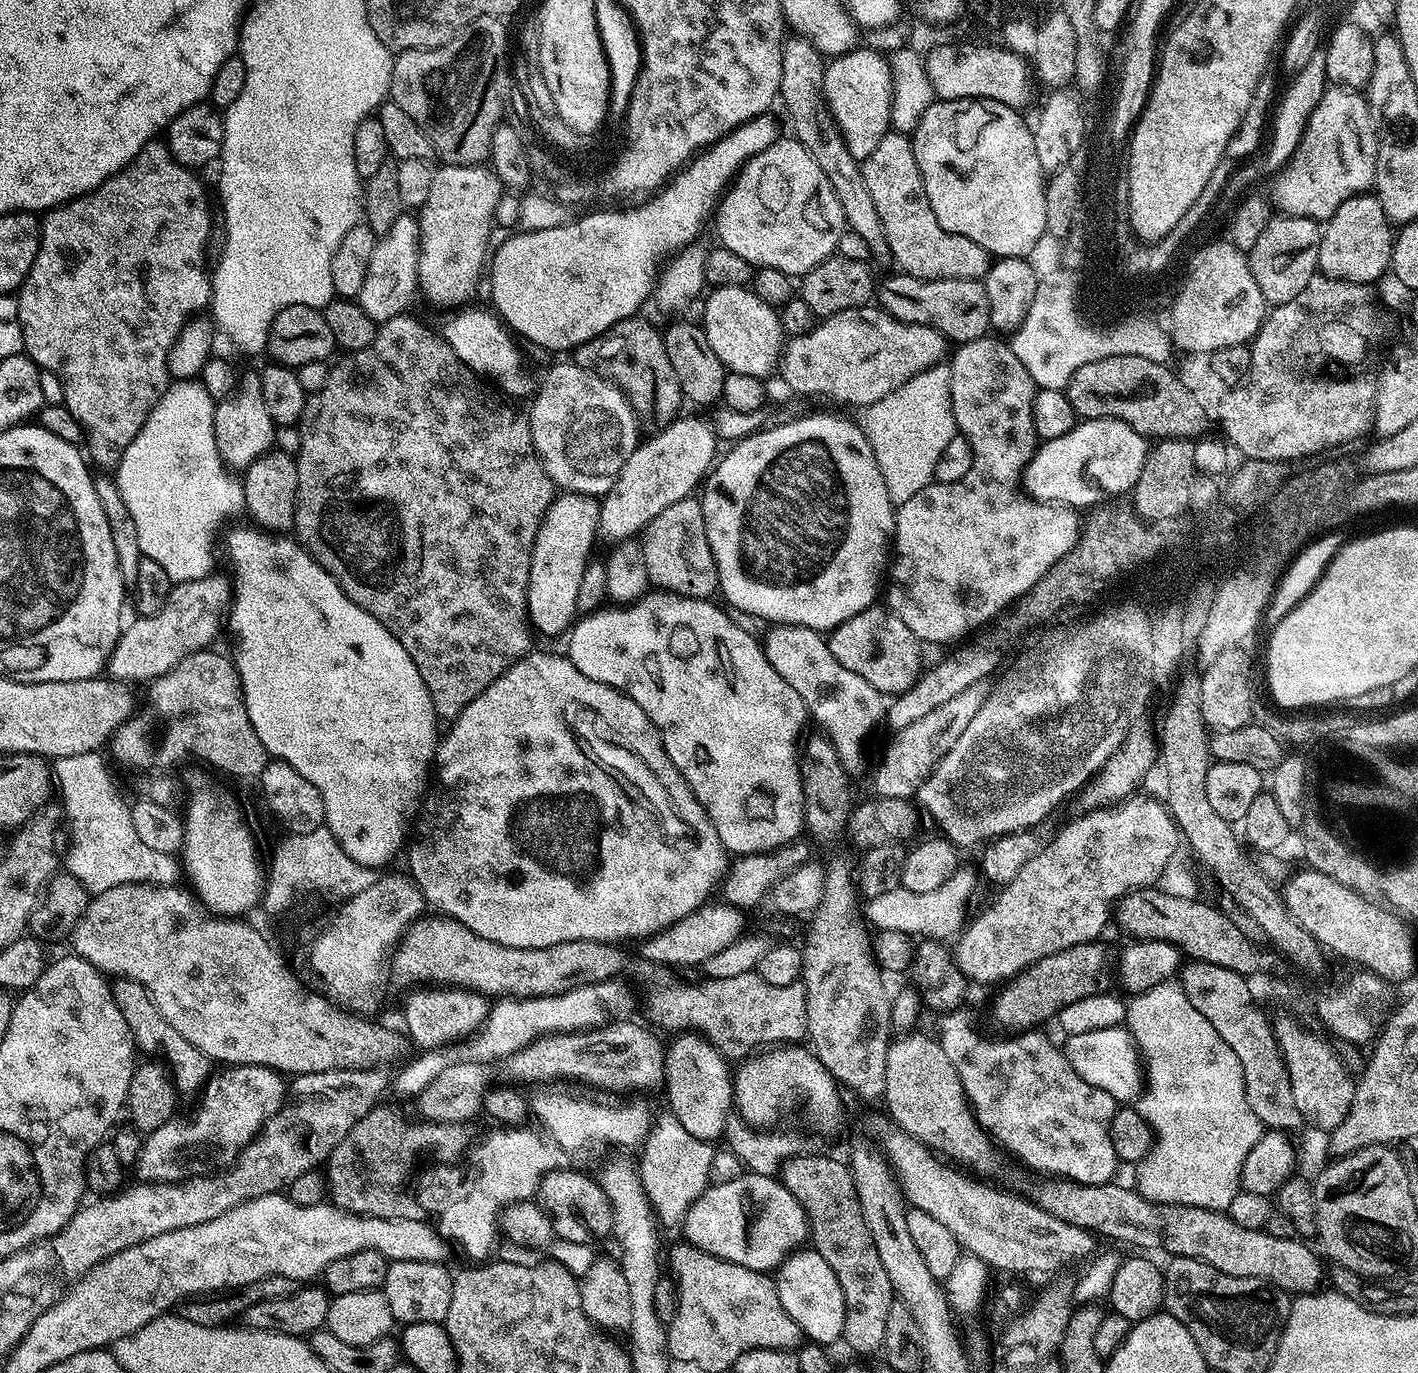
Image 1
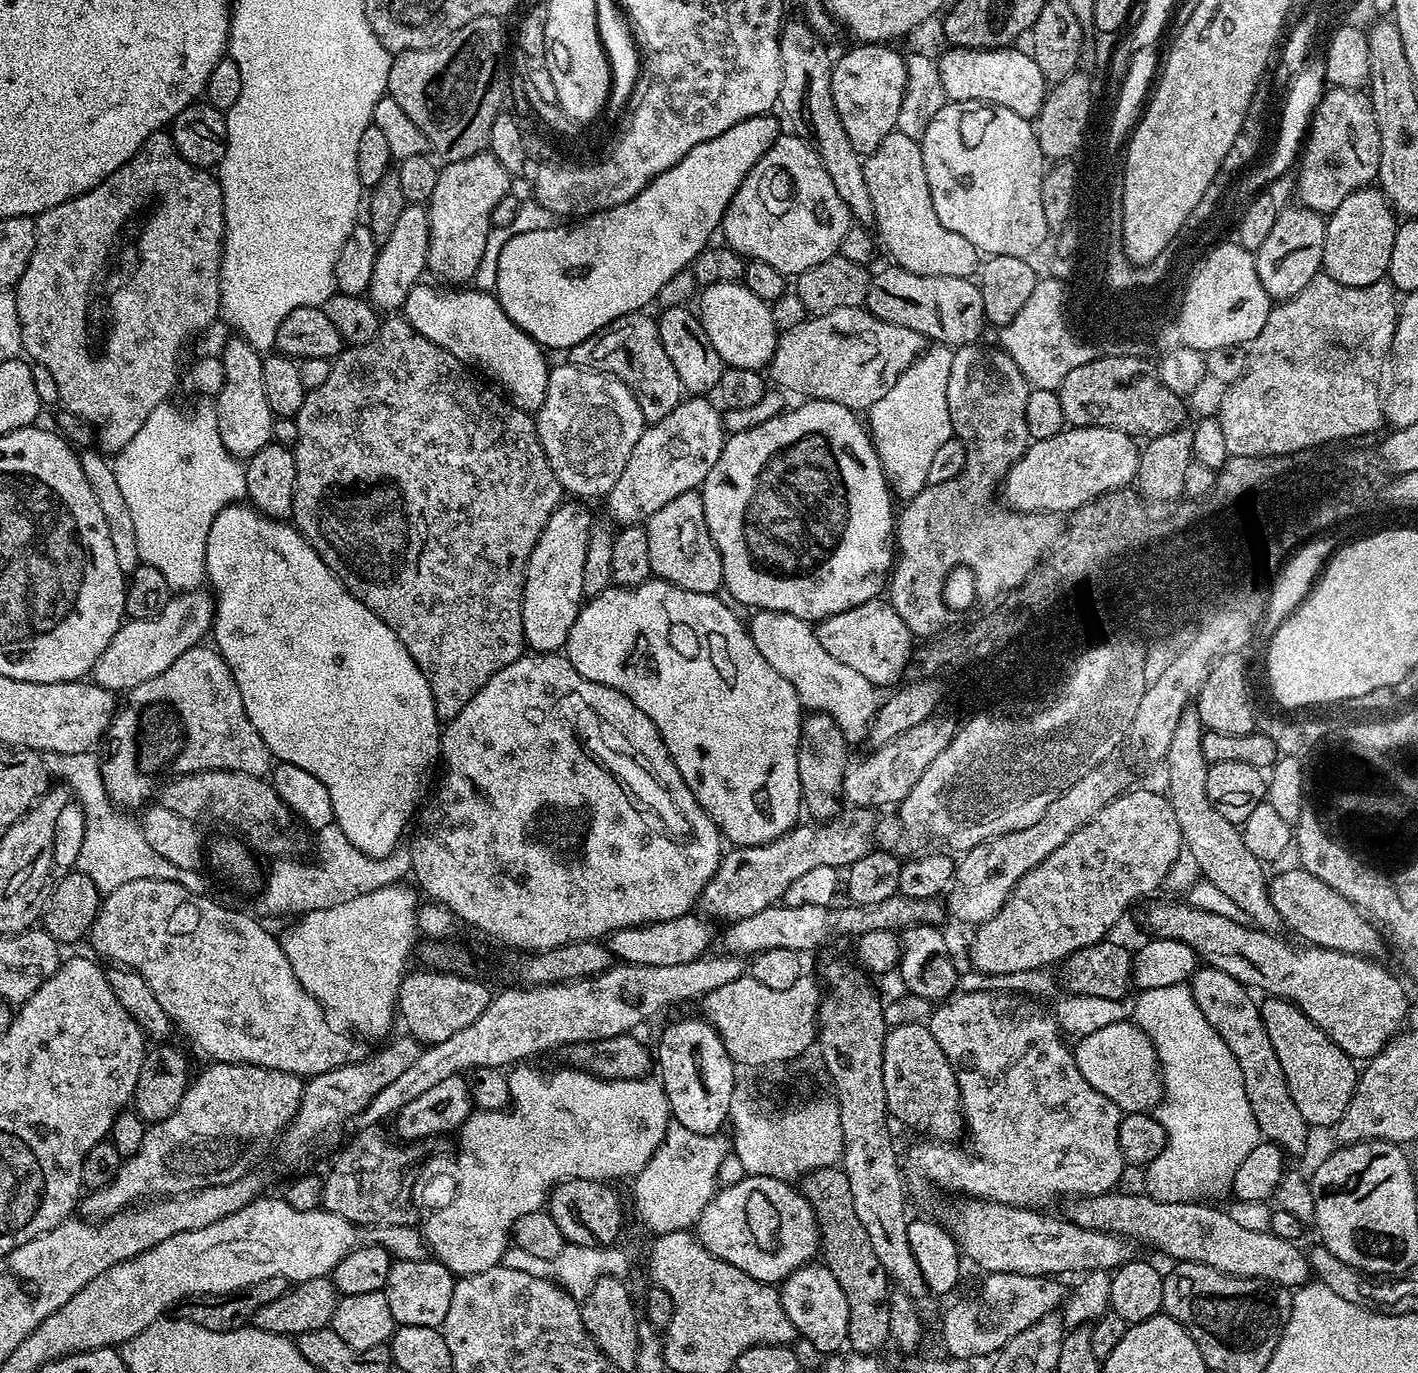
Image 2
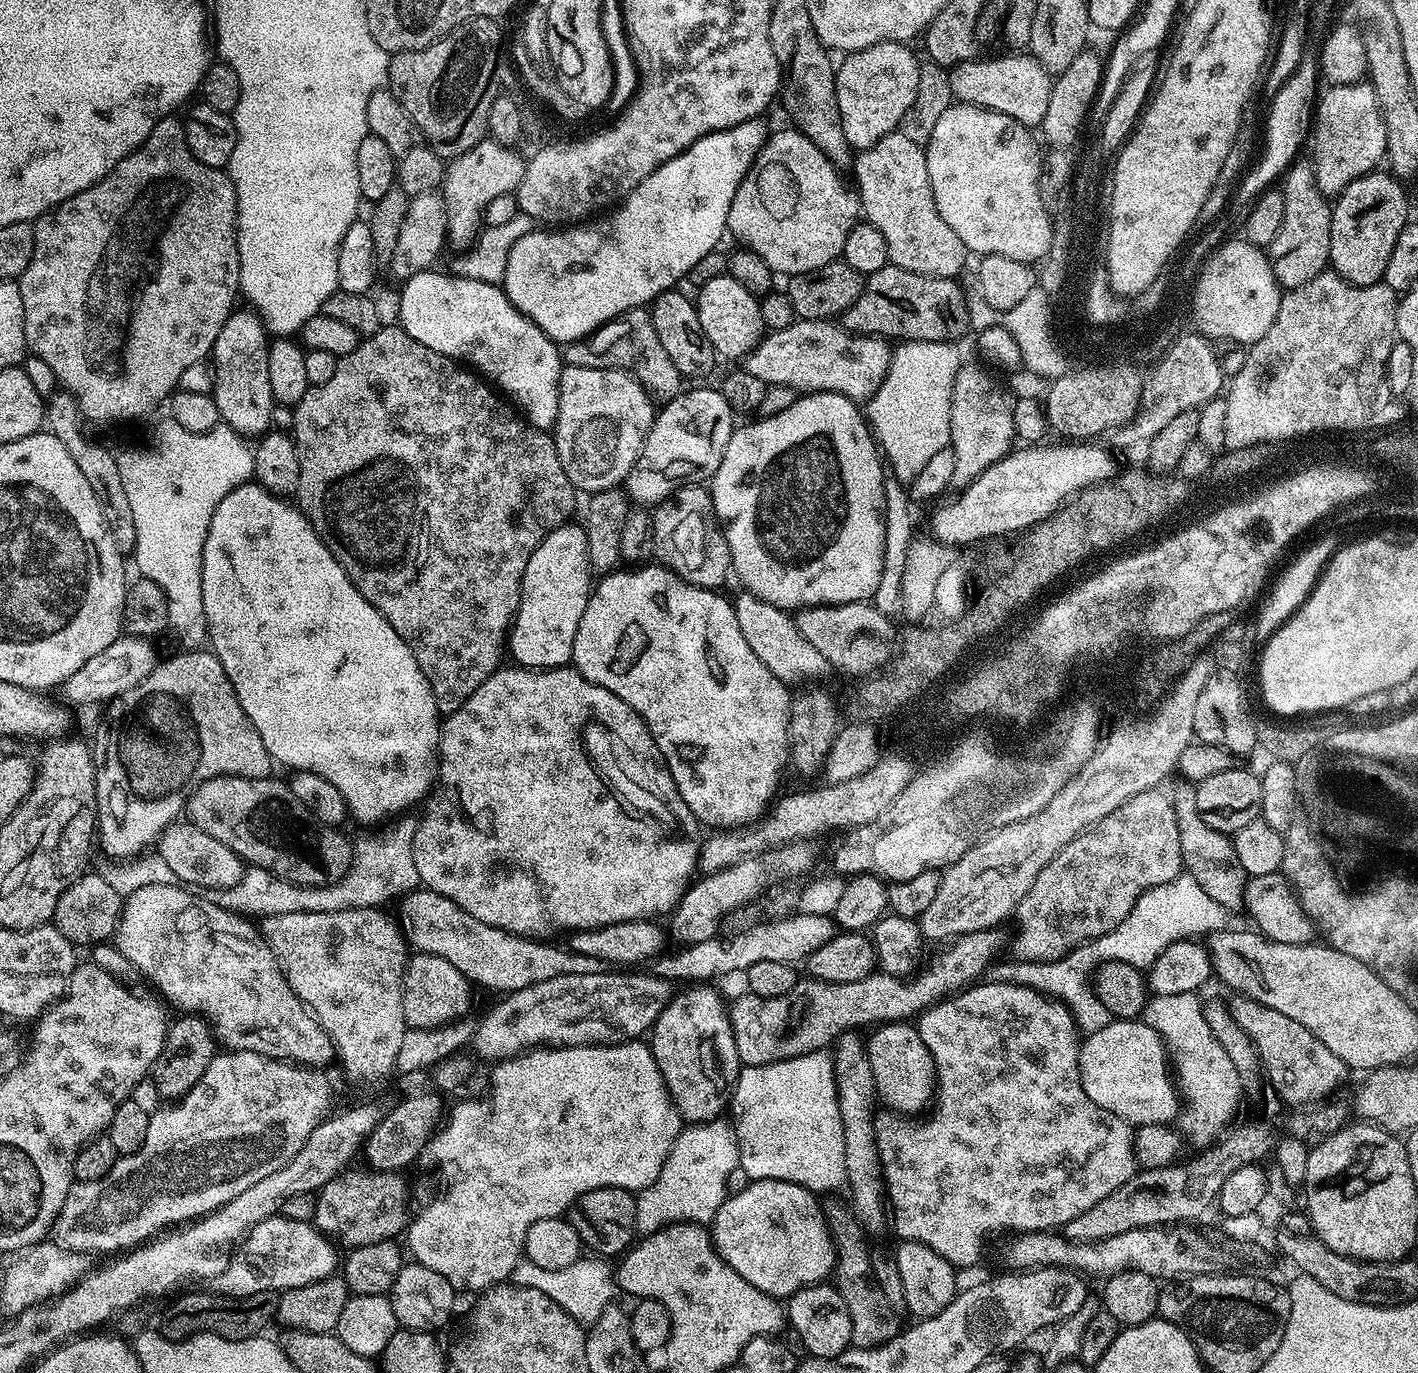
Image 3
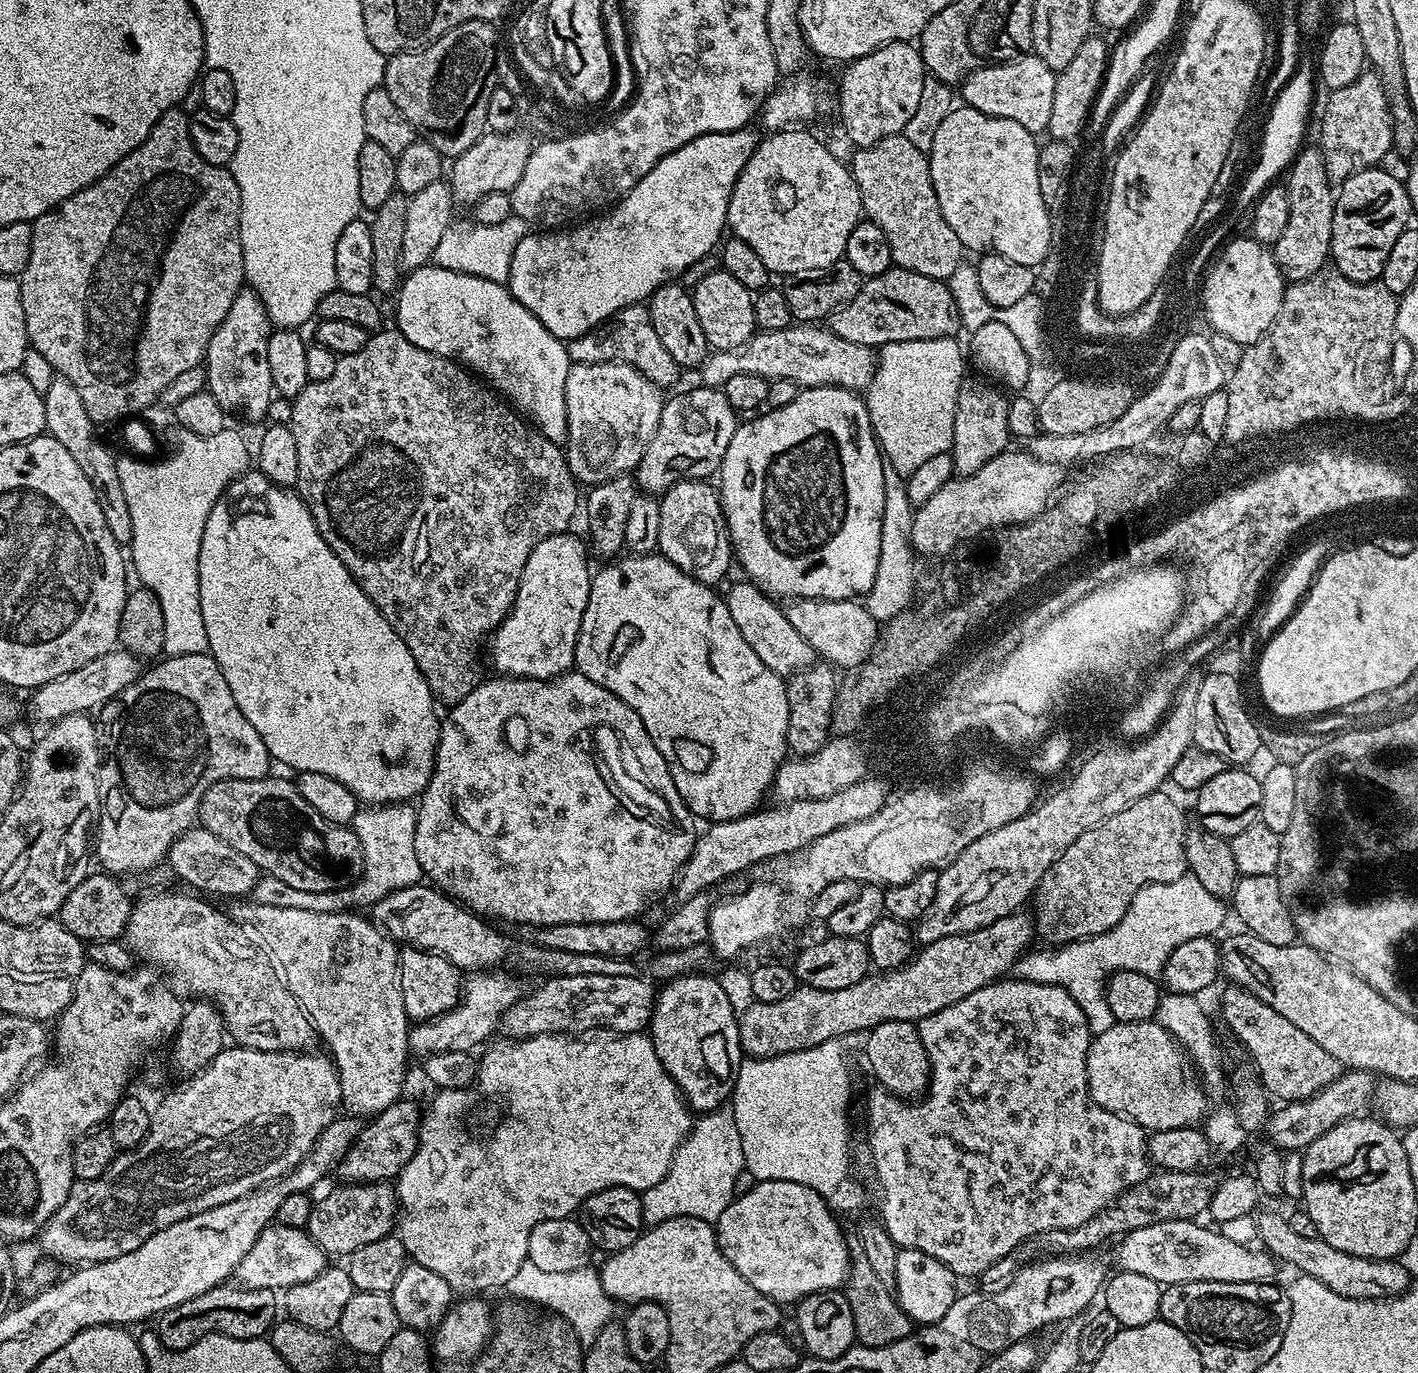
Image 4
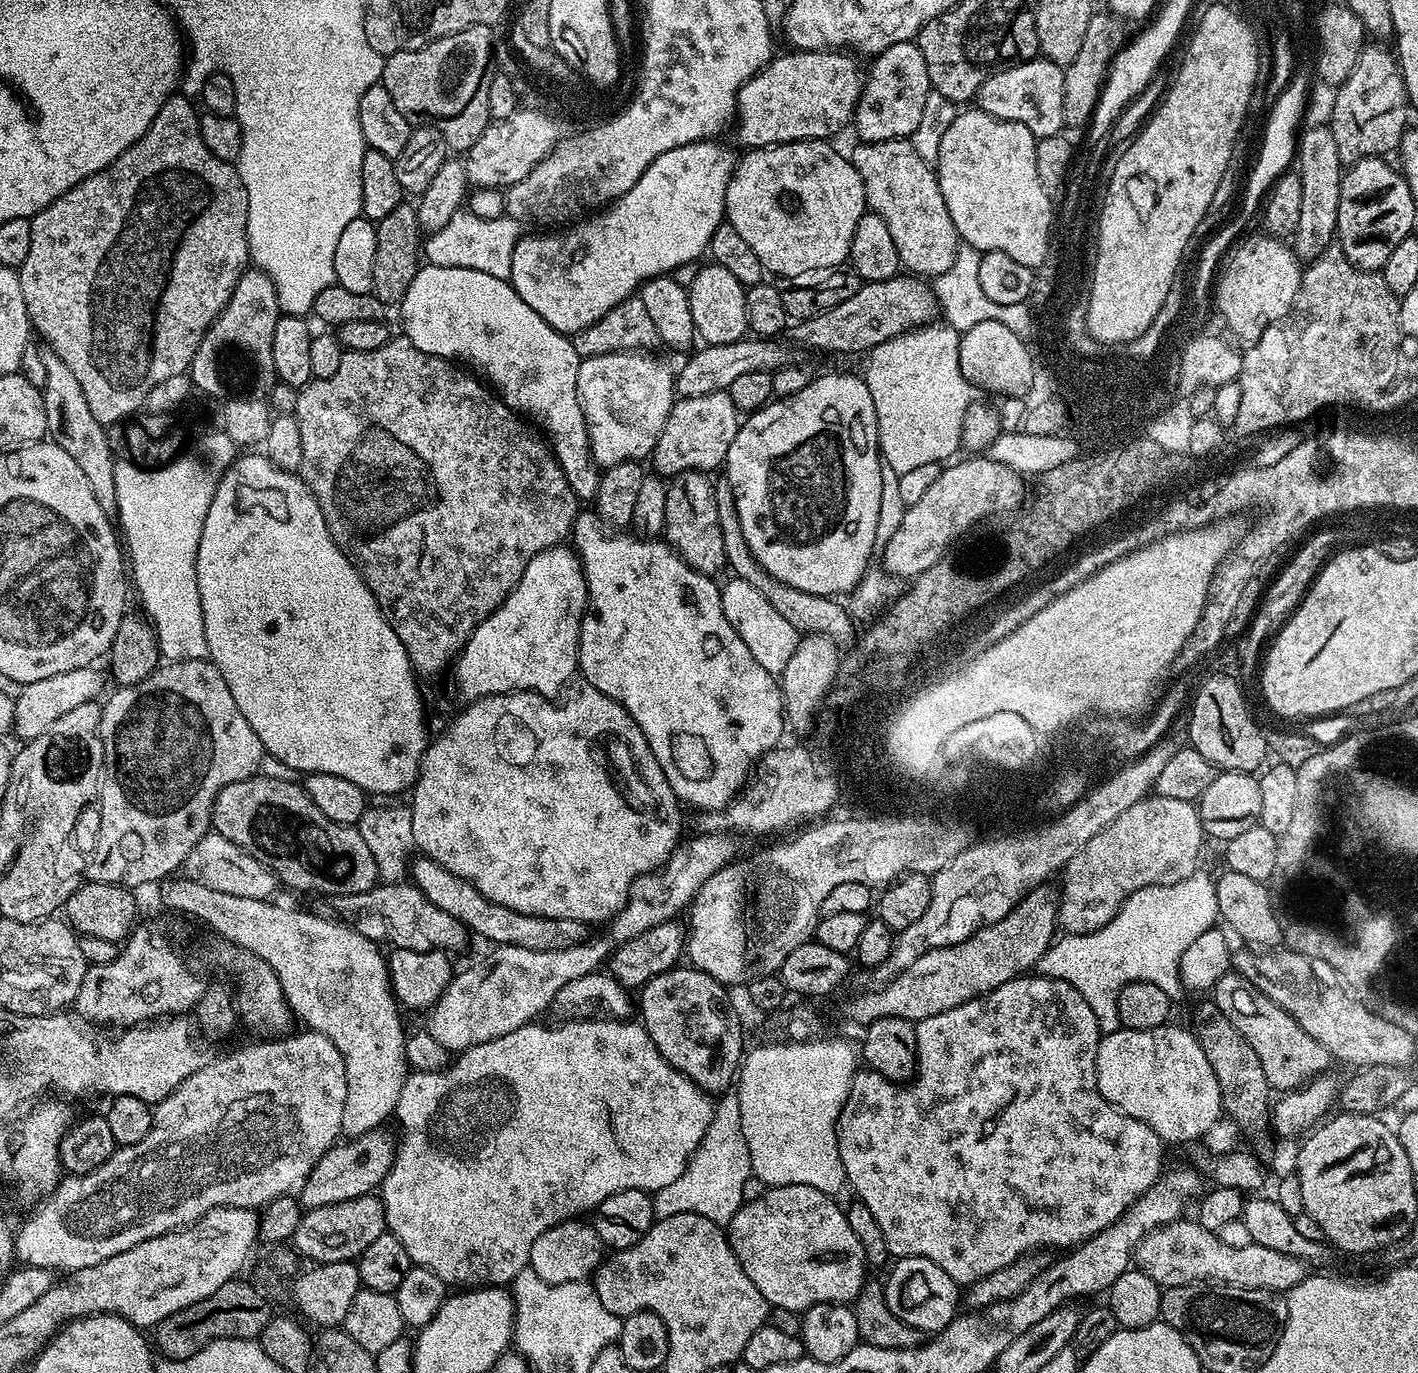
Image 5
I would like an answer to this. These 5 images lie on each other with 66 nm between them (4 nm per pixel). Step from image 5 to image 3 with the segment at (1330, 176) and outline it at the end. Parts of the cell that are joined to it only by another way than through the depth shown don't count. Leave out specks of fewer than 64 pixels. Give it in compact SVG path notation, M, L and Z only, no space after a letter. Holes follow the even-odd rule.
M1297 159L1282 176L1284 217L1278 234L1274 234L1274 242L1266 249L1272 274L1284 290L1306 286L1310 278L1329 267L1332 204L1316 186L1316 172L1312 169L1311 159L1302 159Z

